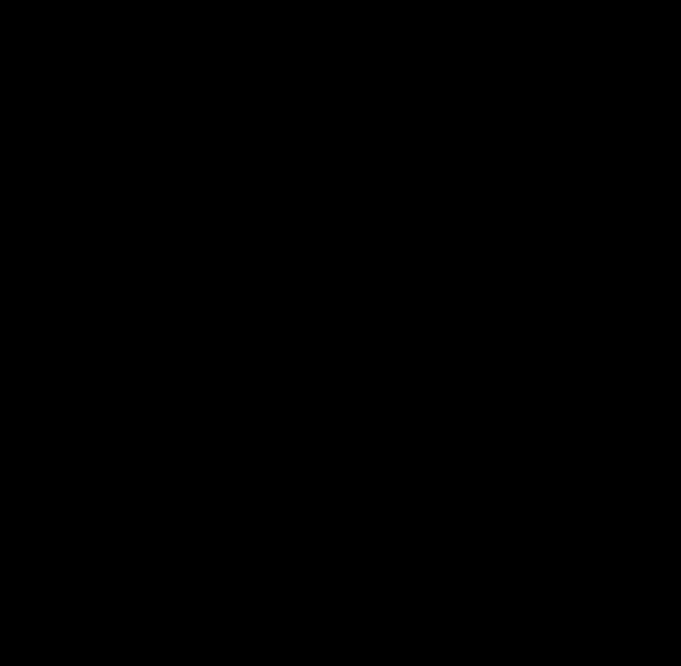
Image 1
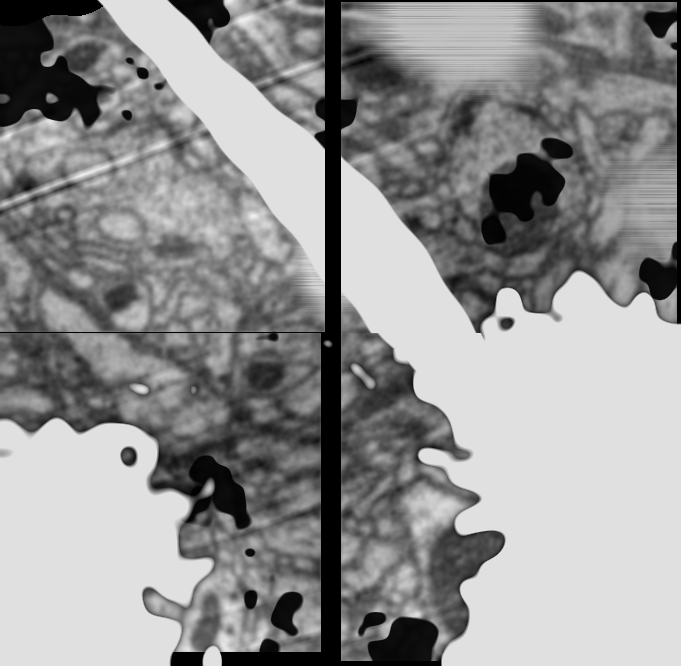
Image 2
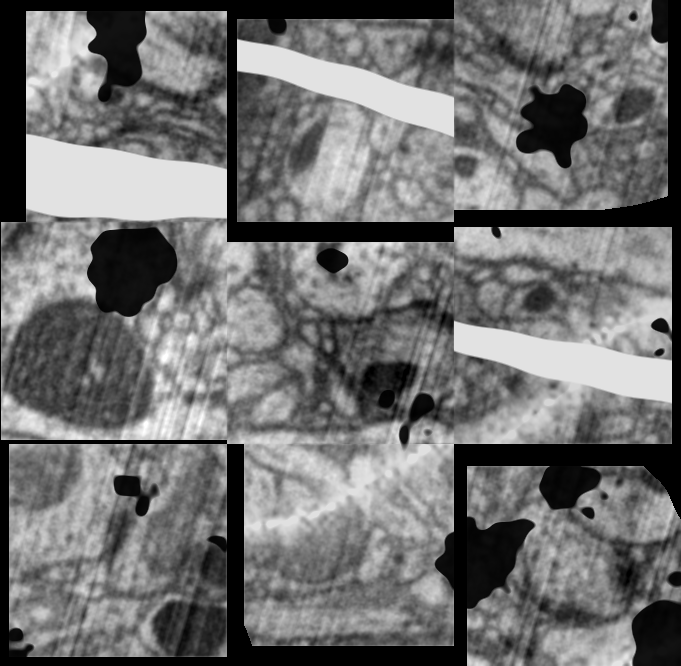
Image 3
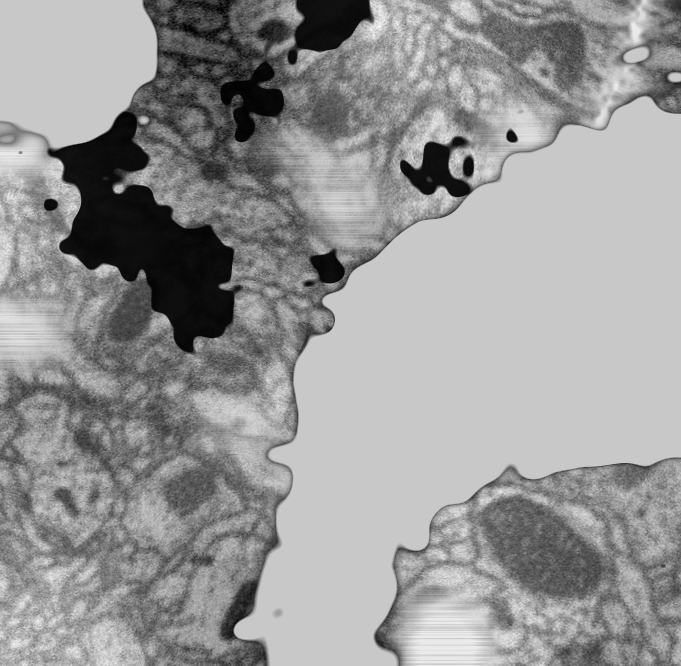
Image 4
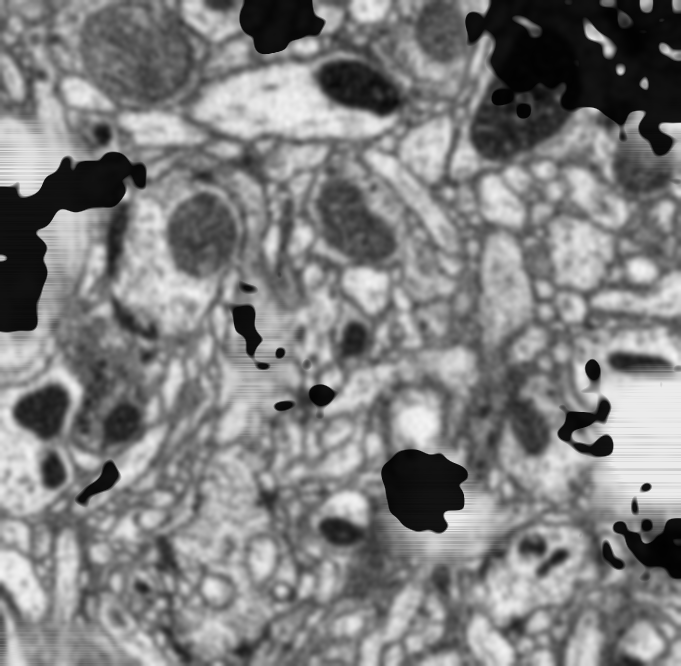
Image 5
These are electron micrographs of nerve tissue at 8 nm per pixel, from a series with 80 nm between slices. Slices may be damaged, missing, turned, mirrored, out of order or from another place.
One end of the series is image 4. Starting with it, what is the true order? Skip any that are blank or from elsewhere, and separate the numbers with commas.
4, 5, 2, 3

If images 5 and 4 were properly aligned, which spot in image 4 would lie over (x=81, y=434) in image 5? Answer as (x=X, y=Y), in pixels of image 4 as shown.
(x=327, y=57)

